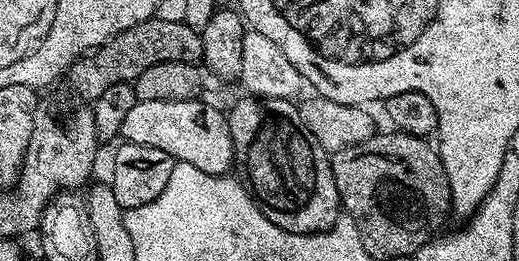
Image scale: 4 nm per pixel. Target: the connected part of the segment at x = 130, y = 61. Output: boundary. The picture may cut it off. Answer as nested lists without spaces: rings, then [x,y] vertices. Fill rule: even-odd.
[[[152,18],[137,26],[129,26],[109,42],[82,56],[71,65],[69,77],[71,84],[84,96],[84,101],[94,102],[109,86],[124,82],[134,82],[149,66],[157,62],[185,62],[198,65],[203,58],[203,38],[183,22],[165,22]]]

